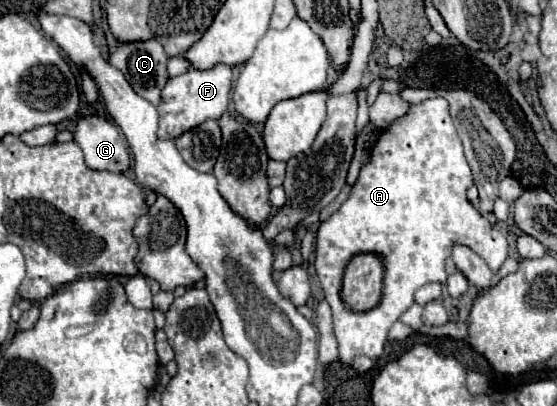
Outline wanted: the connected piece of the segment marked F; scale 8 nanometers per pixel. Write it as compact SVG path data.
M214 65L212 69L190 69L184 75L172 77L162 89L162 103L158 105L160 113L160 129L158 135L162 139L176 139L192 127L198 127L206 119L220 119L228 109L232 87L232 67L230 65Z

